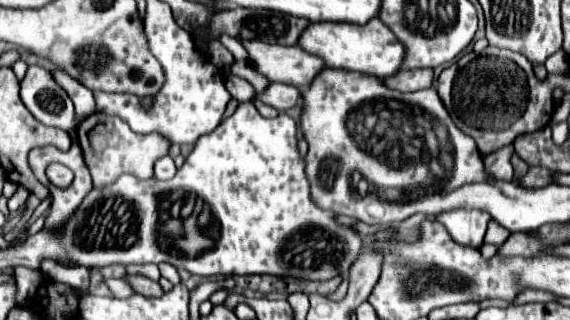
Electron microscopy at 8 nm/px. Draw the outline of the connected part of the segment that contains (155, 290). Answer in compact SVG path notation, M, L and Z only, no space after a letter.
M126 274L124 280L132 286L134 292L138 292L138 294L142 294L142 296L162 296L160 284L148 280L146 276L140 276L140 274Z

